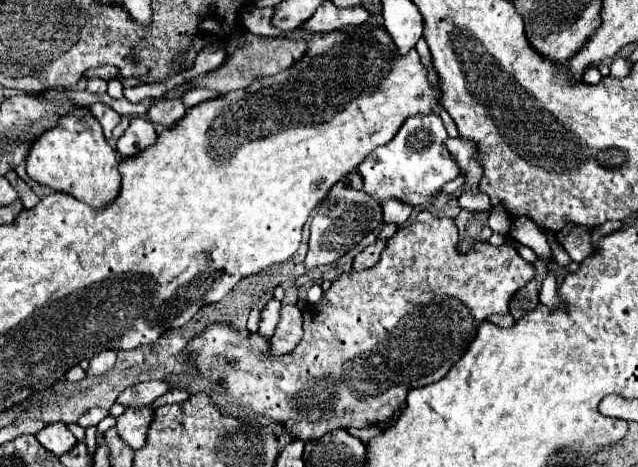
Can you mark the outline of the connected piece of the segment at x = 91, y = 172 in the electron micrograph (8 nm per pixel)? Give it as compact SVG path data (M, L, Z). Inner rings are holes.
M75 107L71 115L61 117L55 129L47 129L27 155L27 173L33 181L49 185L55 191L71 193L75 199L87 205L107 205L111 203L121 187L121 175L117 171L115 149L103 137L103 127L95 121L89 107Z

